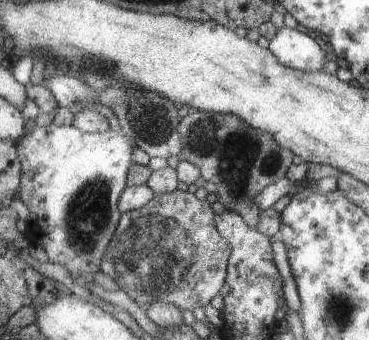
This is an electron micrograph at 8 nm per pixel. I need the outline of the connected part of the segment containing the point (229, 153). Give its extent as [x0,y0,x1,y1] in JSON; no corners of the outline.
[178,109,295,230]

